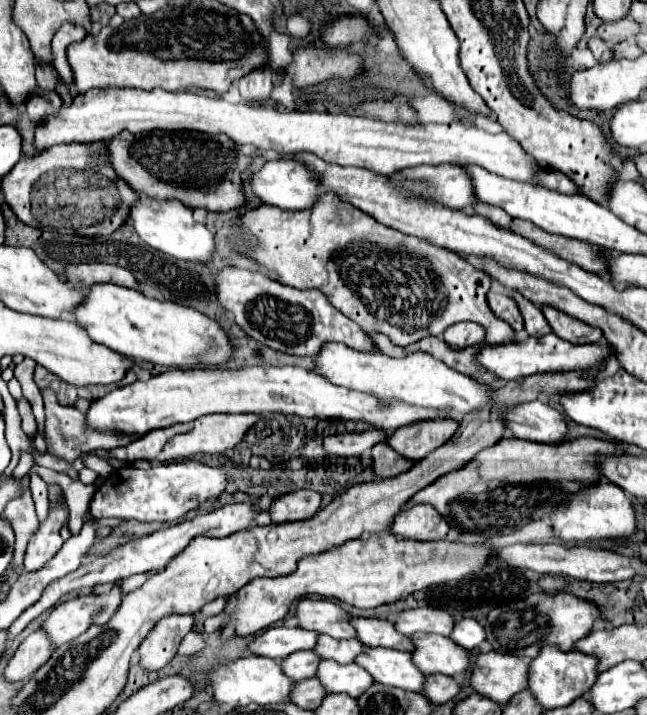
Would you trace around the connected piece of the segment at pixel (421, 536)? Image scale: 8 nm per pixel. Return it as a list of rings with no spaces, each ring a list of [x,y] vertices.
[[[415,505],[399,515],[395,515],[391,533],[403,539],[419,539],[419,541],[435,541],[445,539],[449,531],[447,521],[439,515],[439,511],[431,505]]]

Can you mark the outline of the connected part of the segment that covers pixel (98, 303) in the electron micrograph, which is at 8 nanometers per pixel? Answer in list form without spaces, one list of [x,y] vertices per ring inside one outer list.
[[[91,285],[85,289],[81,305],[73,311],[77,325],[81,325],[87,335],[109,349],[149,361],[163,367],[219,367],[231,357],[231,345],[227,333],[219,327],[217,321],[207,315],[175,305],[173,301],[159,301],[145,297],[143,293],[119,285]]]

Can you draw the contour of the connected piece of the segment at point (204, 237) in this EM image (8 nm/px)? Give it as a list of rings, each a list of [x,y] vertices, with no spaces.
[[[139,197],[129,211],[127,221],[133,225],[133,229],[139,233],[139,237],[151,245],[153,249],[159,249],[161,253],[167,253],[175,259],[183,261],[207,261],[215,249],[213,235],[203,223],[197,223],[191,215],[193,211],[185,207],[183,203],[175,199],[153,199],[153,197]]]

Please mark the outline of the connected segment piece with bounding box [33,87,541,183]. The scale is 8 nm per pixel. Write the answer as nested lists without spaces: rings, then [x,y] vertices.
[[[91,89],[73,97],[69,107],[61,107],[57,113],[45,117],[33,135],[33,147],[37,151],[51,149],[53,145],[67,143],[95,143],[109,141],[121,131],[201,131],[201,133],[225,133],[235,143],[249,143],[257,149],[275,149],[279,153],[309,151],[327,163],[365,167],[383,175],[415,167],[415,165],[441,165],[461,163],[479,165],[491,173],[507,179],[533,183],[531,177],[539,173],[541,165],[507,133],[487,133],[473,125],[449,123],[449,125],[415,125],[405,127],[397,123],[385,123],[371,117],[349,117],[315,111],[289,111],[281,113],[275,107],[229,103],[221,97],[205,97],[197,93],[169,93],[169,91],[141,91],[141,89]]]

